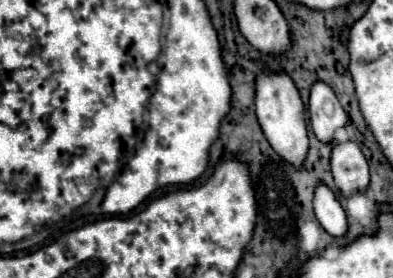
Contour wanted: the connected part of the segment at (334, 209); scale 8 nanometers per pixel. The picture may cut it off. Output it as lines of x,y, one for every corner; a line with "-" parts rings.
316,184
316,192
314,192
314,214
318,218
318,222
324,226
324,230
332,236
342,236
348,230
346,224
346,214
344,208
340,204
340,200
336,198
336,194
324,184

